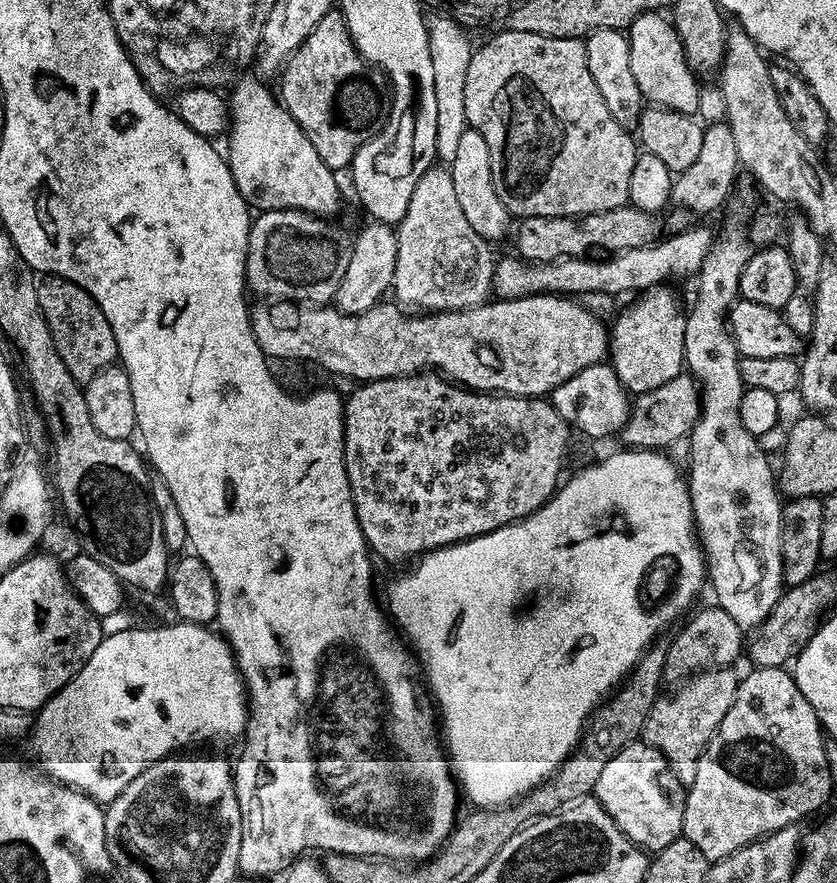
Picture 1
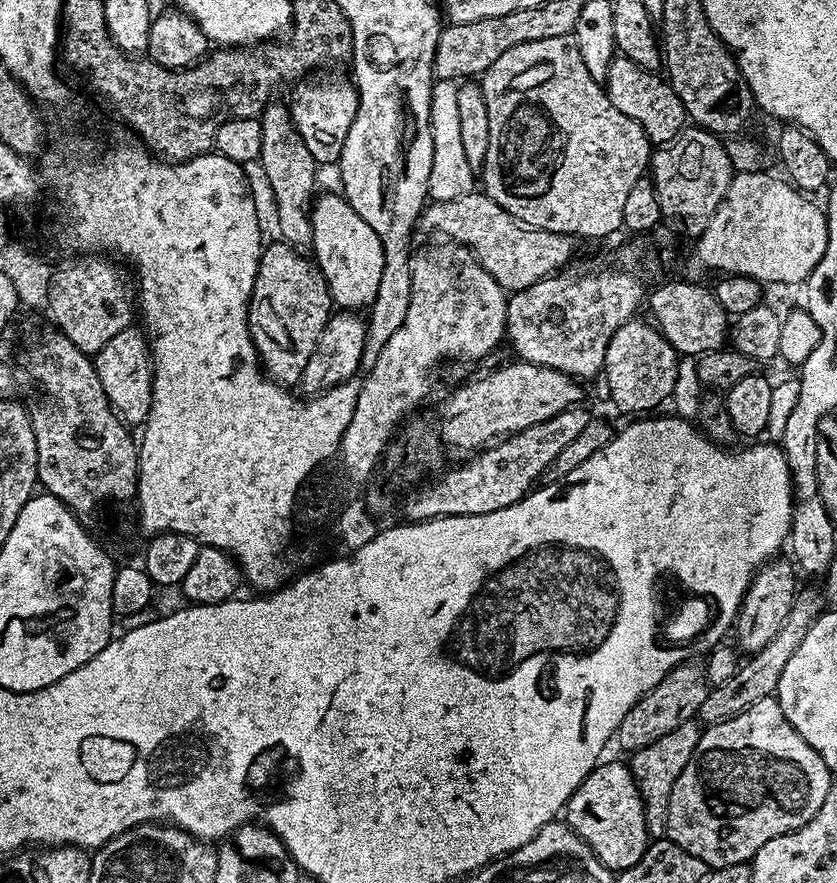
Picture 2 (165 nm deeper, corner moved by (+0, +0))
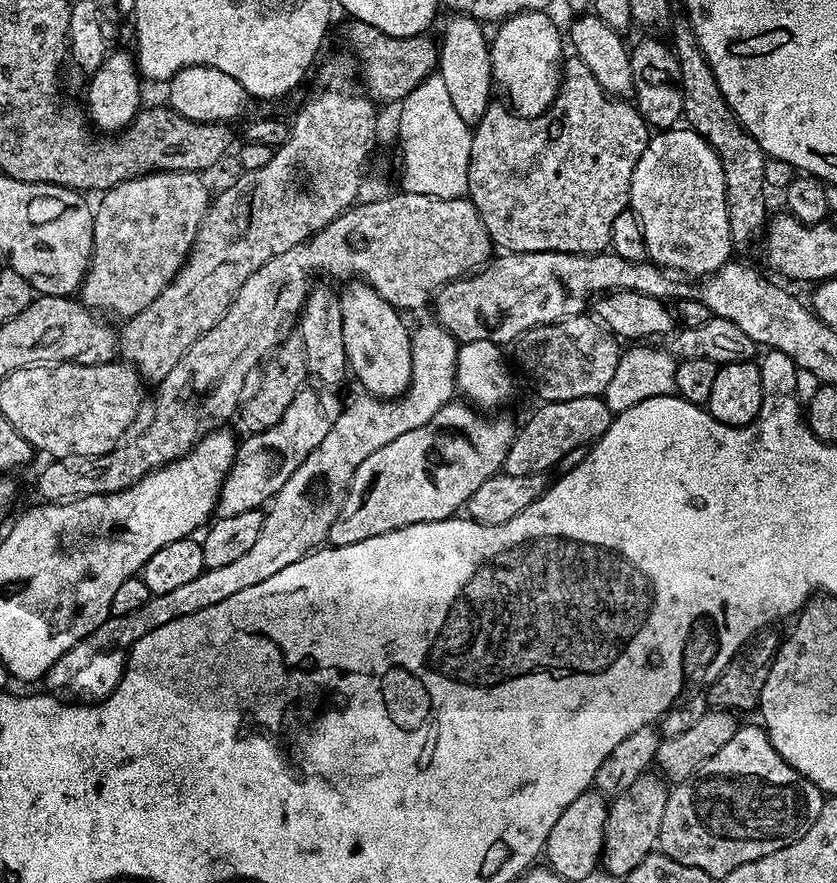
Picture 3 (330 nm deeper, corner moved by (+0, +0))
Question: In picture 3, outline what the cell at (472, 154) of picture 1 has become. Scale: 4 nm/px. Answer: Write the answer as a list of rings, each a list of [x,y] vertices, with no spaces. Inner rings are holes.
[[[463,14],[449,15],[444,24],[444,41],[438,44],[438,74],[446,82],[446,90],[462,122],[474,126],[493,103],[492,49],[489,37],[484,37],[481,21]]]

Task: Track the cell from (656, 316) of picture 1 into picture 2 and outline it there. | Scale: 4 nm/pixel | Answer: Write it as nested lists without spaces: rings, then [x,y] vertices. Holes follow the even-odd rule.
[[[633,318],[624,326],[616,330],[616,334],[612,336],[607,344],[604,368],[602,378],[606,380],[606,388],[610,396],[611,402],[624,414],[636,416],[646,414],[652,411],[656,406],[665,402],[671,397],[678,378],[677,366],[680,356],[673,350],[673,347],[666,342],[665,338],[655,325],[642,322],[640,318]]]

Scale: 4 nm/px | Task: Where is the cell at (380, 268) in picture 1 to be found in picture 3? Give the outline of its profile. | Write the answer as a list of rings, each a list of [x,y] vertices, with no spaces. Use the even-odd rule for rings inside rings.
[[[301,390],[296,395],[278,426],[245,435],[245,440],[239,441],[236,461],[232,463],[216,503],[216,516],[231,518],[233,514],[242,514],[242,510],[263,509],[274,498],[274,494],[286,486],[290,474],[294,474],[294,470],[306,462],[310,450],[316,449],[322,443],[322,438],[330,434],[330,426],[334,426],[341,414],[341,401],[331,400],[328,396],[320,400],[318,393],[308,391]]]

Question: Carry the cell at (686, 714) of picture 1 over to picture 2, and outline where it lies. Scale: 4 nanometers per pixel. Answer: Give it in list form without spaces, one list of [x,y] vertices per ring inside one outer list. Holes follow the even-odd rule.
[[[689,722],[678,726],[678,730],[674,730],[670,734],[662,734],[662,738],[658,738],[658,742],[650,742],[650,746],[631,753],[632,777],[636,779],[636,785],[644,803],[644,817],[648,823],[649,837],[660,838],[668,831],[670,794],[674,790],[674,782],[678,782],[678,774],[682,774],[682,770],[686,770],[700,741],[701,729],[695,728],[694,725],[695,723]]]

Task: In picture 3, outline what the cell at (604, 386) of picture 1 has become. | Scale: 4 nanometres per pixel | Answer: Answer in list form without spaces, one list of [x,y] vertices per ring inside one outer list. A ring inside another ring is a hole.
[[[456,398],[442,406],[426,426],[409,430],[382,446],[382,450],[374,450],[374,454],[354,470],[344,504],[328,531],[327,543],[331,547],[350,546],[418,522],[451,520],[486,478],[503,469],[518,424],[508,416],[496,416],[500,414],[489,415],[492,417],[487,420],[484,417],[487,415],[461,400]]]

